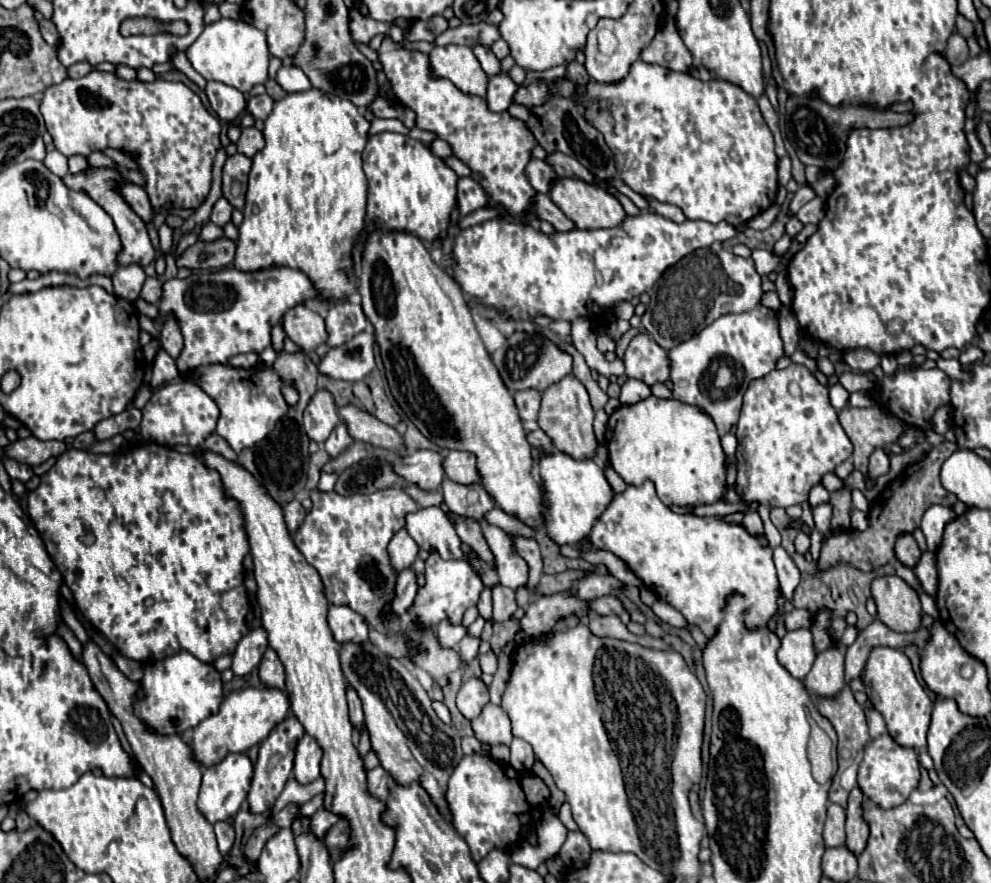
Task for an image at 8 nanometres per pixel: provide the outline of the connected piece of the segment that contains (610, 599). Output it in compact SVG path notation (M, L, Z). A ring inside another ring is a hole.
M607 595L607 597L599 597L595 601L591 601L591 609L597 613L597 615L621 615L625 611L623 603L613 597L613 595Z

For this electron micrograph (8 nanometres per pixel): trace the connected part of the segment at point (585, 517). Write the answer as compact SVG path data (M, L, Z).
M553 451L549 455L539 457L541 481L543 481L543 501L547 505L547 531L557 545L575 545L583 541L593 529L597 517L605 511L605 507L613 499L613 489L605 479L605 471L591 459L573 459L567 453Z

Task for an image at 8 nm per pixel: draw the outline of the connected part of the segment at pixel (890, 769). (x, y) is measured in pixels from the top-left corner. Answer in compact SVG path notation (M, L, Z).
M883 733L865 745L865 753L859 763L859 789L867 799L871 799L881 809L891 809L895 805L901 805L917 785L919 761L913 749L897 745L889 733Z

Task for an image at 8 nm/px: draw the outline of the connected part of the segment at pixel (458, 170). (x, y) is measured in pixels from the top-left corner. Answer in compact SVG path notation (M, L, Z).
M455 156L445 159L445 163L450 166L458 176L471 176L471 169Z

